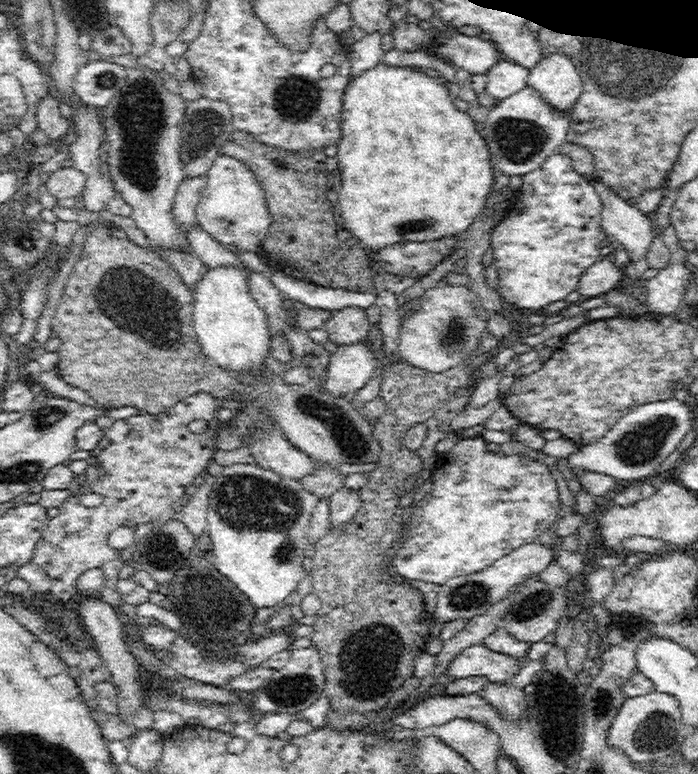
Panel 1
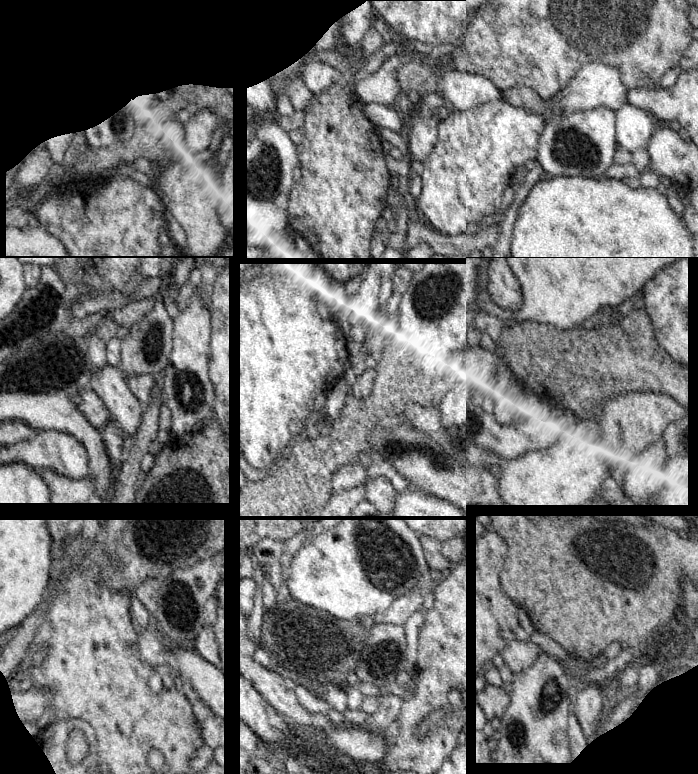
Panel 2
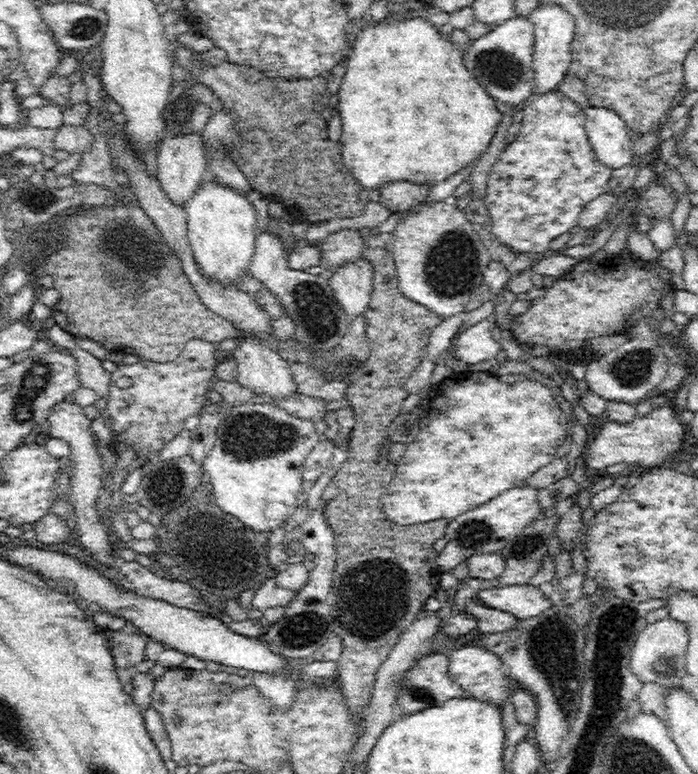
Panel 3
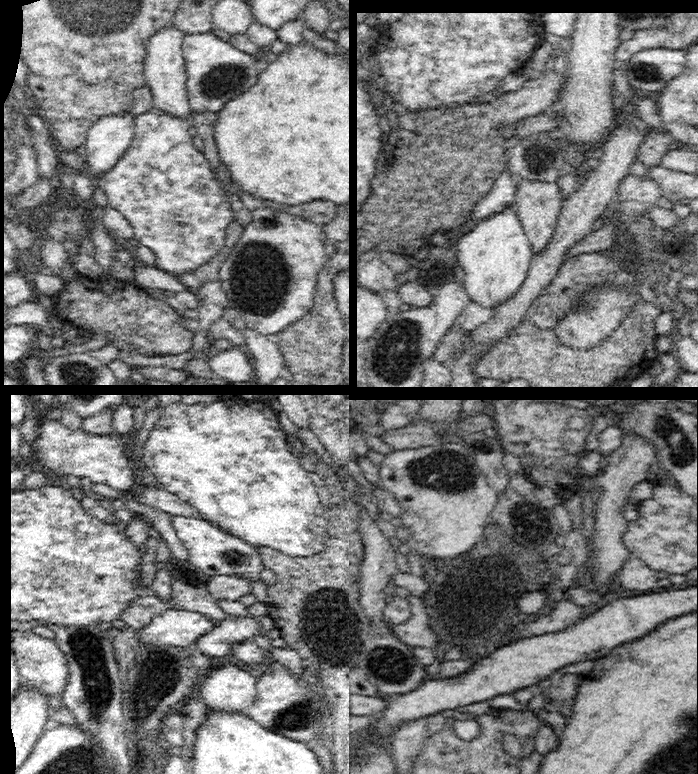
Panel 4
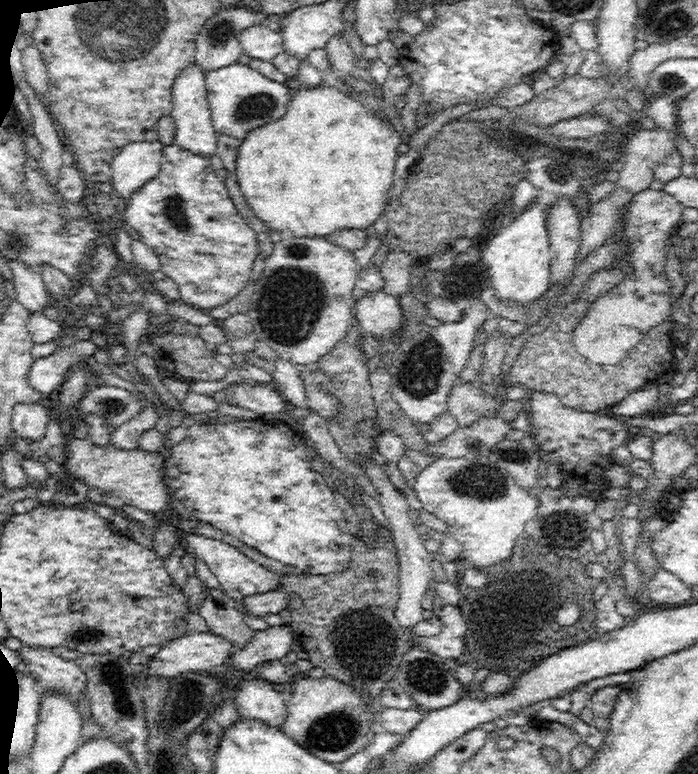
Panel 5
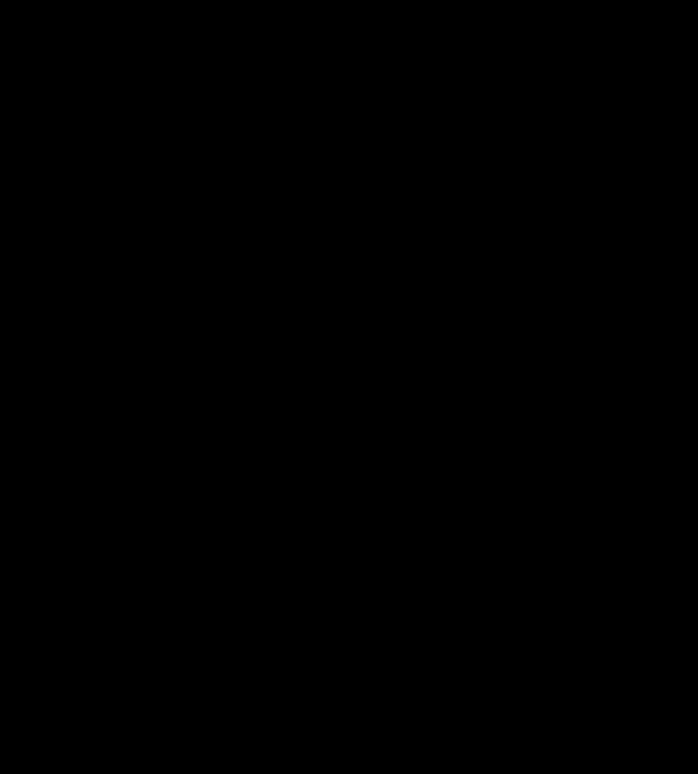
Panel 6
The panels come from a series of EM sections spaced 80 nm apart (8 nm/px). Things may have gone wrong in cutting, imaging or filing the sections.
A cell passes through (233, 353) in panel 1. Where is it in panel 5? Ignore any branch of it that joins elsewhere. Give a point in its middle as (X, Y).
(519, 259)

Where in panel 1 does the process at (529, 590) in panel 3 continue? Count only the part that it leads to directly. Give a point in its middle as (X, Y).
(477, 660)

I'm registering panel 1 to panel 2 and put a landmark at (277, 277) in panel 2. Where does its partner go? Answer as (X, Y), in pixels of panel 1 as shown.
(551, 471)

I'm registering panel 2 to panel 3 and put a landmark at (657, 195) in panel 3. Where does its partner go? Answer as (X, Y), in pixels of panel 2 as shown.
(409, 76)

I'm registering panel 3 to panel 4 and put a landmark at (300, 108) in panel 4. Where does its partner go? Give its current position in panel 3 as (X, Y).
(416, 90)

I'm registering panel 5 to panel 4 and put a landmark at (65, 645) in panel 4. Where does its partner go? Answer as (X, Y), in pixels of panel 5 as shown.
(91, 667)

